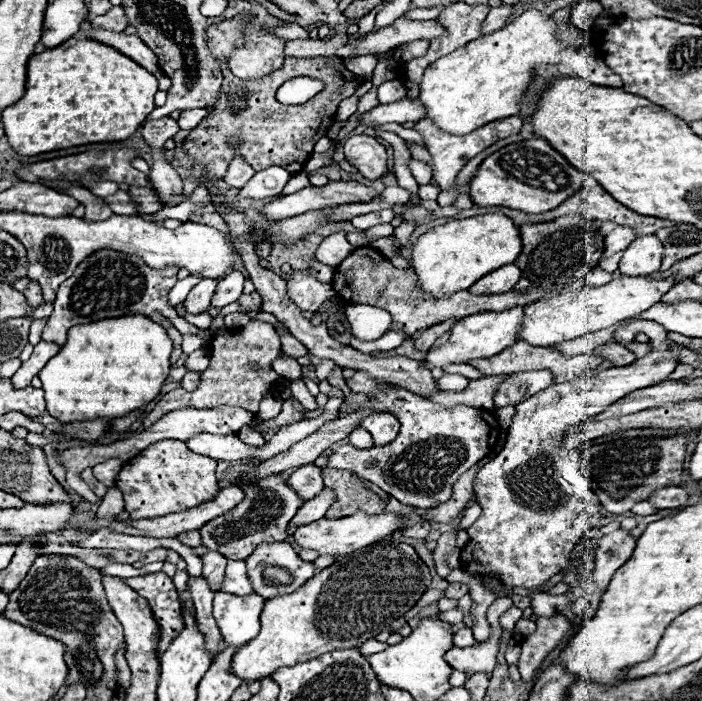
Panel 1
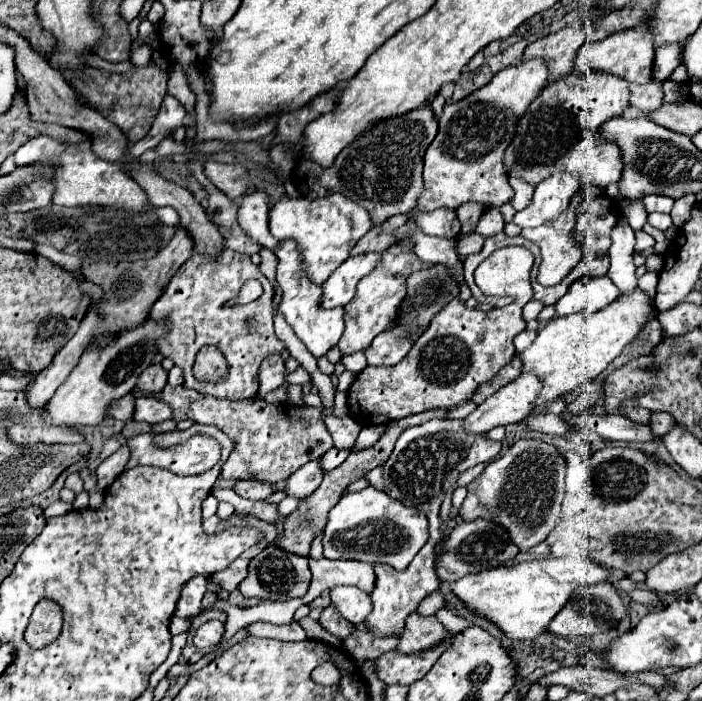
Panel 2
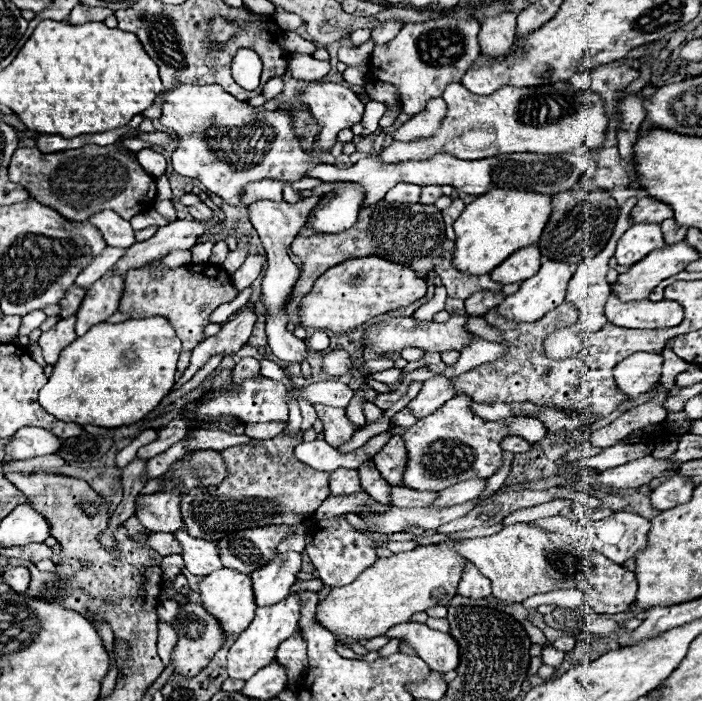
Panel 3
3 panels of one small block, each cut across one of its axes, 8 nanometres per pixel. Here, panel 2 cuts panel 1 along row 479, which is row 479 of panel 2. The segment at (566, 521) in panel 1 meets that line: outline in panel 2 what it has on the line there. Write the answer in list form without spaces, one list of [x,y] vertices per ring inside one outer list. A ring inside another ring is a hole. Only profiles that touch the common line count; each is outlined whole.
[[[524,438],[518,440],[504,456],[492,460],[486,470],[468,484],[468,496],[460,508],[464,520],[486,518],[494,520],[510,532],[510,538],[520,550],[528,550],[546,540],[548,532],[560,518],[560,504],[564,494],[564,458],[556,446]]]

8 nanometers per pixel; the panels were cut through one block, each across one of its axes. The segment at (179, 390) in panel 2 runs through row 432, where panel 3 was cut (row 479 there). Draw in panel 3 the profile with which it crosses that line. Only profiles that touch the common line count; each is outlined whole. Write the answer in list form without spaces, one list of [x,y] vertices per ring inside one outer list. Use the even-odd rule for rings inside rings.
[[[302,430],[296,434],[278,434],[270,440],[258,440],[258,444],[236,444],[232,448],[226,448],[222,454],[226,468],[228,468],[228,478],[220,486],[212,488],[192,488],[186,496],[182,496],[182,520],[194,538],[218,542],[222,536],[228,536],[230,532],[236,530],[246,530],[246,528],[260,528],[260,526],[280,526],[280,524],[300,524],[308,520],[316,508],[328,498],[328,472],[320,472],[310,468],[308,464],[300,462],[294,456],[294,448],[302,444]]]

